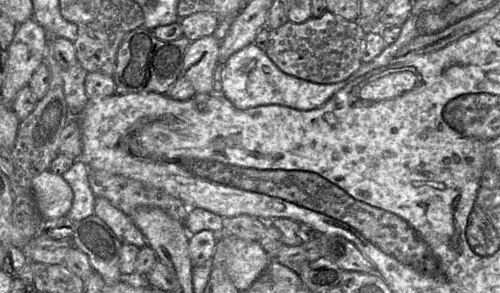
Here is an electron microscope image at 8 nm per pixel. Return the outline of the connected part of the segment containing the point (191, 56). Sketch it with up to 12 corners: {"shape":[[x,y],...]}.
{"shape":[[217,35],[192,41],[182,75],[197,94],[213,92]]}

